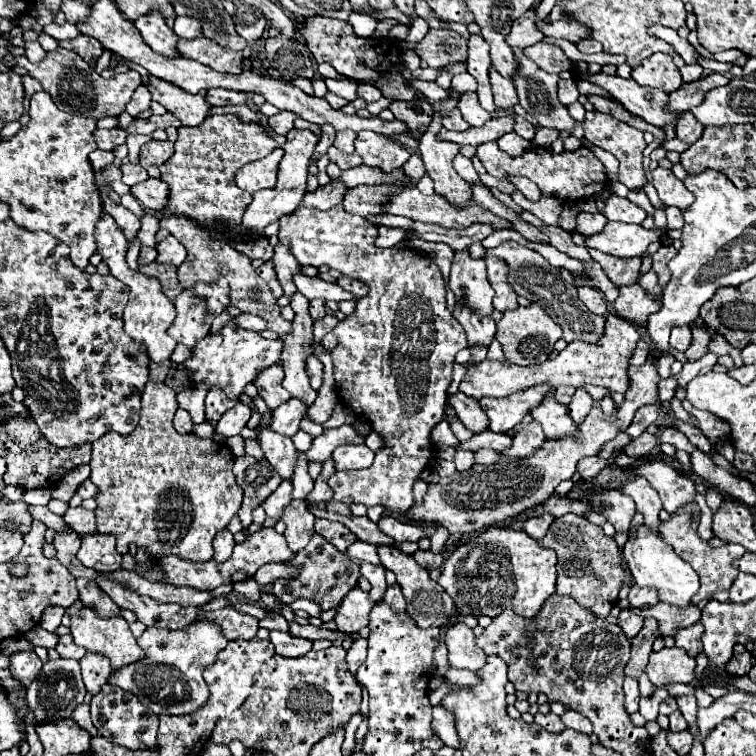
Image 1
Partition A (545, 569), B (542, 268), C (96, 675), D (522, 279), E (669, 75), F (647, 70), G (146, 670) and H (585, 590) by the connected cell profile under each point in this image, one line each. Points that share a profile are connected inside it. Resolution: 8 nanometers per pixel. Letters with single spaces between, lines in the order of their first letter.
A
B D
C
E F
G
H

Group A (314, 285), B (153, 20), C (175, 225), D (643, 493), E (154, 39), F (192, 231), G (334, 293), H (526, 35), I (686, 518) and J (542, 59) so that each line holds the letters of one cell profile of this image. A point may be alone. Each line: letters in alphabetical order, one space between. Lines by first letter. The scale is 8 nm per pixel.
A G
B E
C F
D
H
I
J

